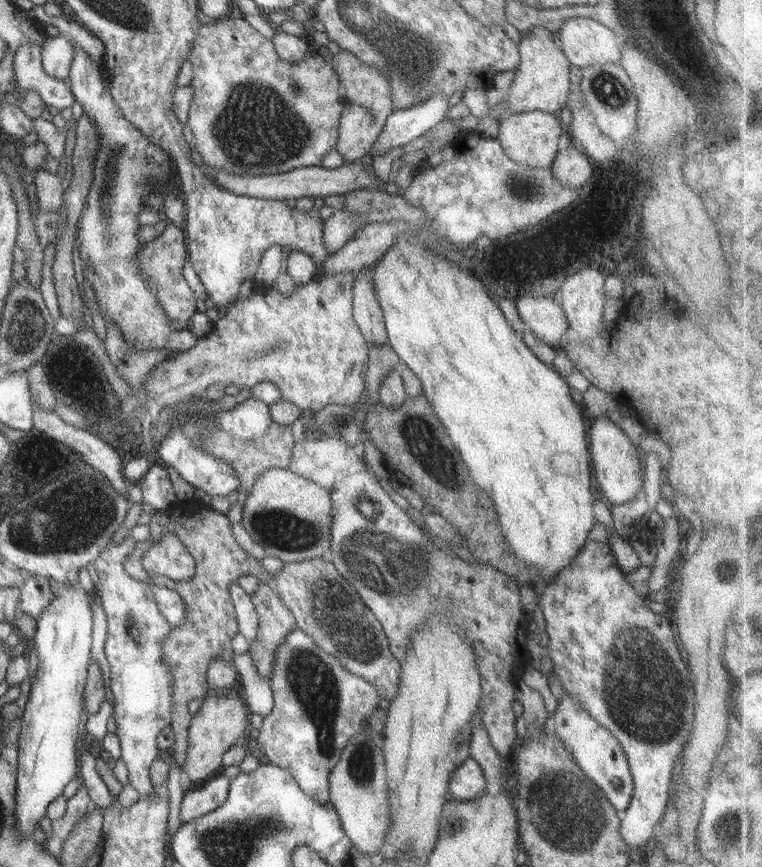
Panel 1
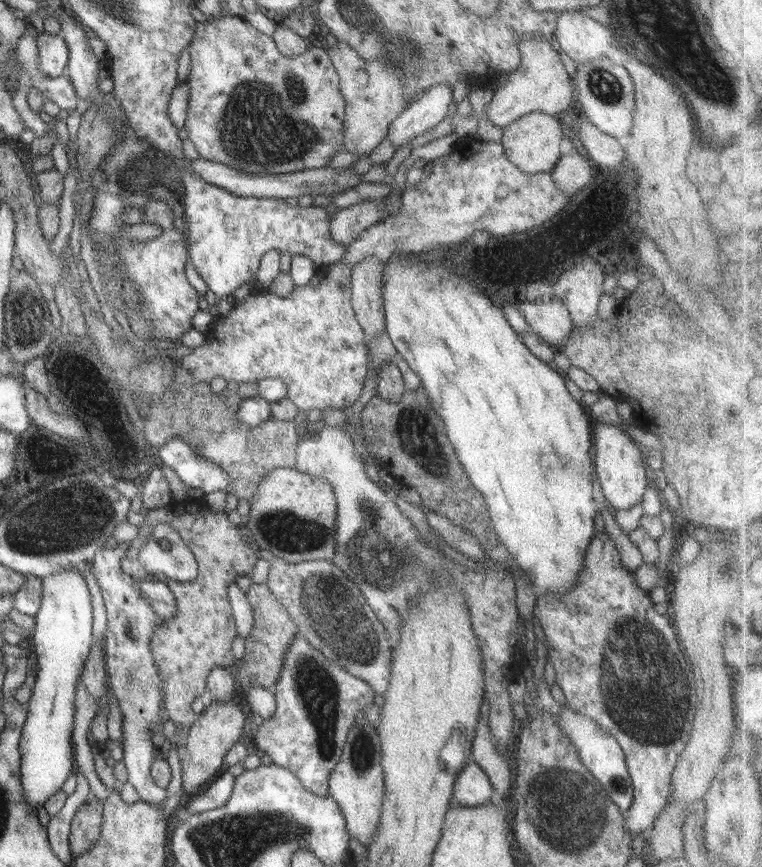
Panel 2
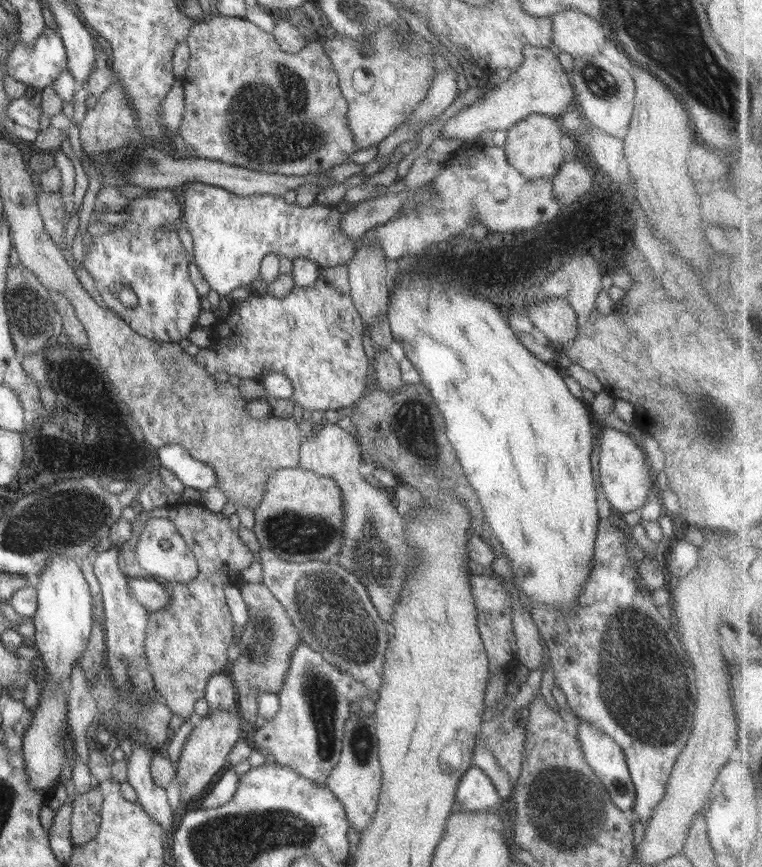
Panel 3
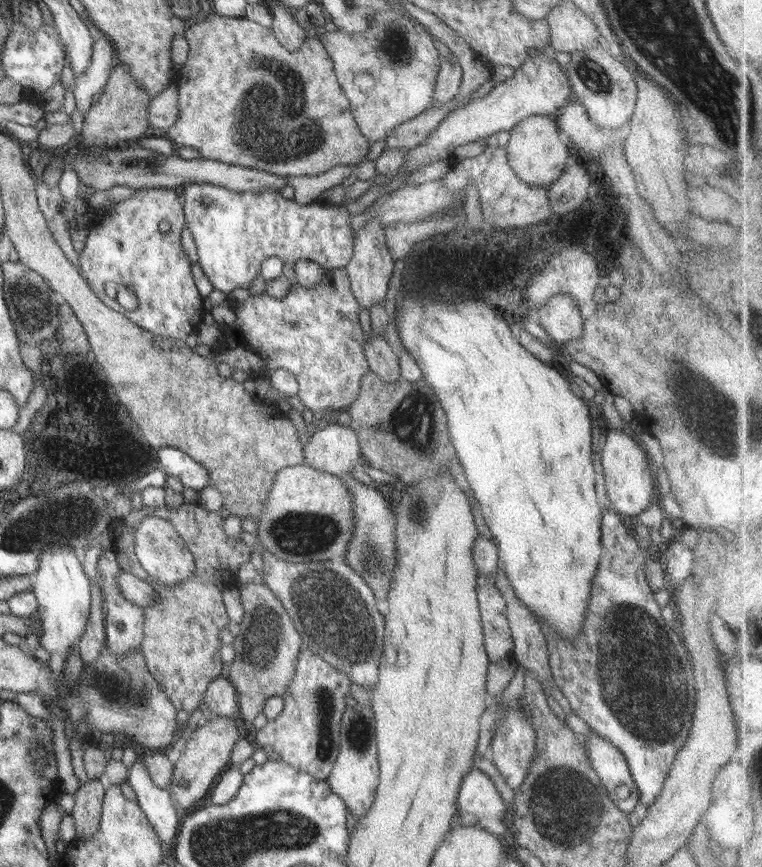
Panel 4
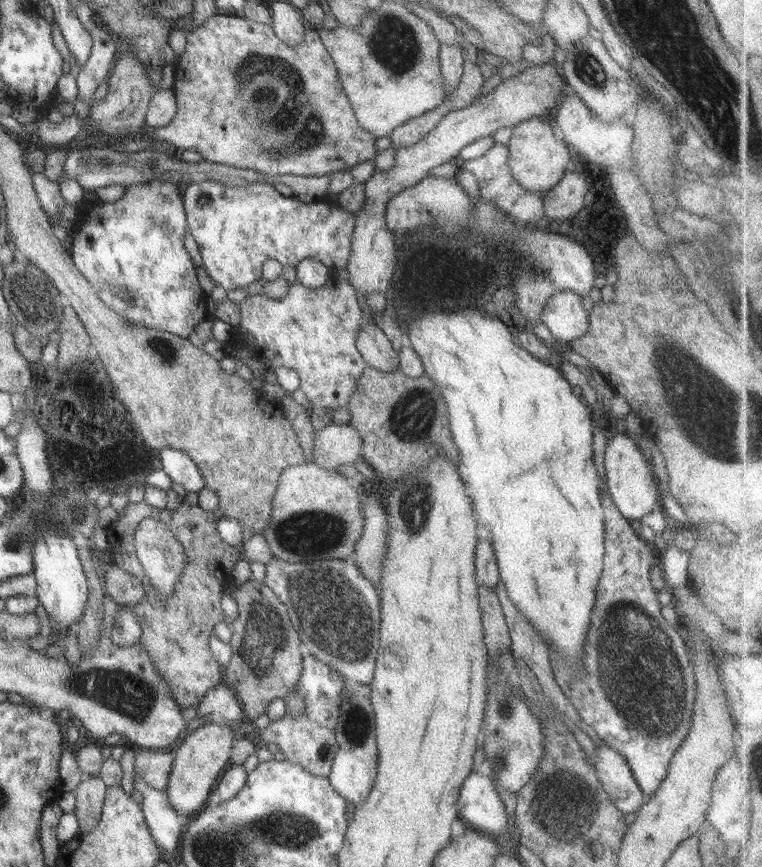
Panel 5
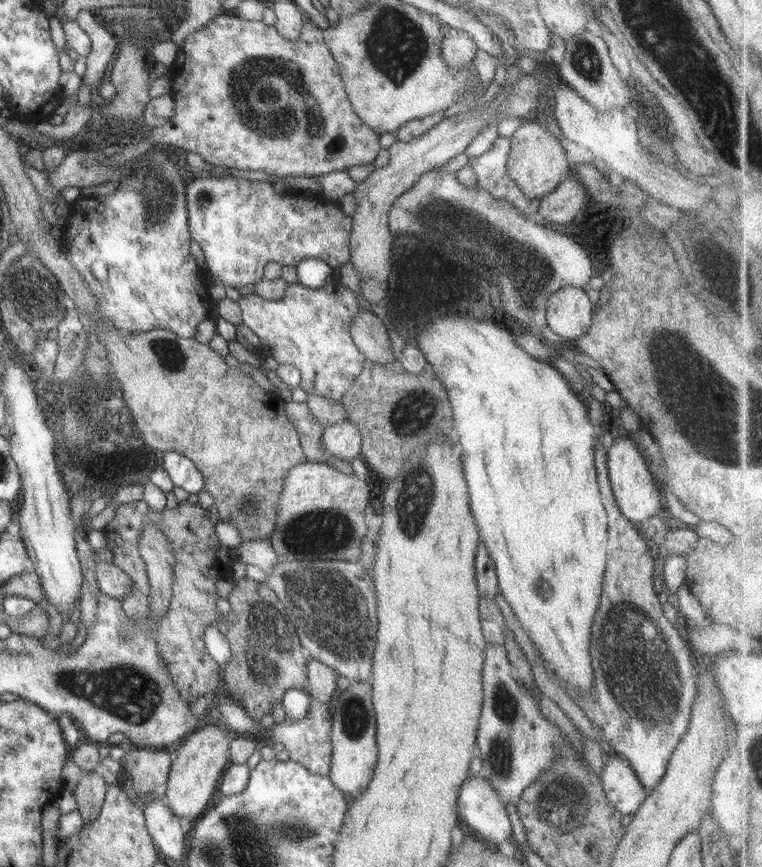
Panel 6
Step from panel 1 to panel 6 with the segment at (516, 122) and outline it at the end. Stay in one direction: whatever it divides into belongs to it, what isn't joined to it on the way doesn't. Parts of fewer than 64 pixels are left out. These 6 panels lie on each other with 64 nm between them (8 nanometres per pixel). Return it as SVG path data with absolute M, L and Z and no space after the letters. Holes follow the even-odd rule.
M522 120L519 128L510 138L510 150L506 156L507 169L514 182L520 190L530 196L530 198L542 198L554 189L560 180L564 178L564 173L570 173L566 151L560 141L548 128L544 128L536 120Z

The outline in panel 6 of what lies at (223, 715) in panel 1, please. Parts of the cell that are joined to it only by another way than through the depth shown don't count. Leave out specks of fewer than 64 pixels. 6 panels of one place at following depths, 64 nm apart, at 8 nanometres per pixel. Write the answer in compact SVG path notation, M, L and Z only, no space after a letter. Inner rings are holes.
M213 721L188 735L178 750L174 751L167 789L164 792L165 804L174 812L174 816L194 822L198 821L210 807L212 794L218 788L218 782L224 774L230 756L227 730L220 723Z

